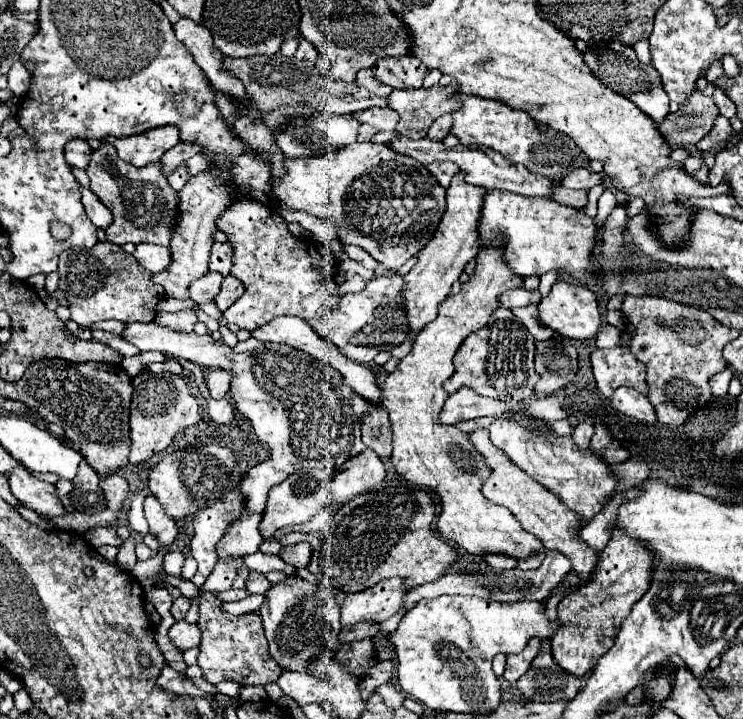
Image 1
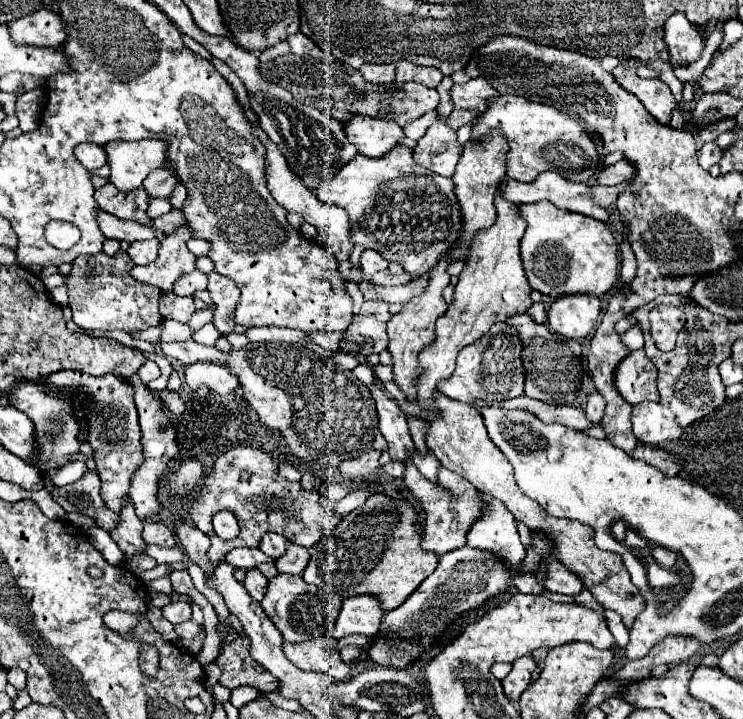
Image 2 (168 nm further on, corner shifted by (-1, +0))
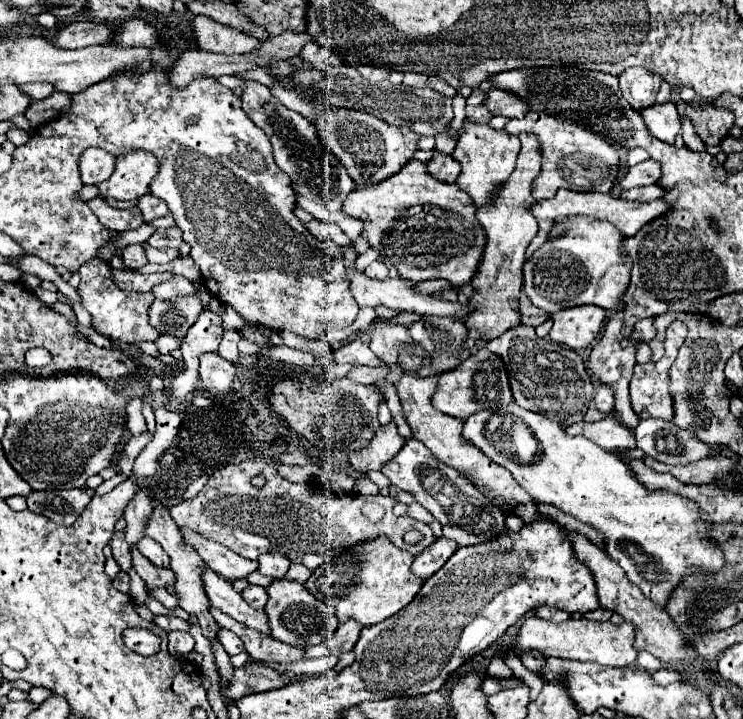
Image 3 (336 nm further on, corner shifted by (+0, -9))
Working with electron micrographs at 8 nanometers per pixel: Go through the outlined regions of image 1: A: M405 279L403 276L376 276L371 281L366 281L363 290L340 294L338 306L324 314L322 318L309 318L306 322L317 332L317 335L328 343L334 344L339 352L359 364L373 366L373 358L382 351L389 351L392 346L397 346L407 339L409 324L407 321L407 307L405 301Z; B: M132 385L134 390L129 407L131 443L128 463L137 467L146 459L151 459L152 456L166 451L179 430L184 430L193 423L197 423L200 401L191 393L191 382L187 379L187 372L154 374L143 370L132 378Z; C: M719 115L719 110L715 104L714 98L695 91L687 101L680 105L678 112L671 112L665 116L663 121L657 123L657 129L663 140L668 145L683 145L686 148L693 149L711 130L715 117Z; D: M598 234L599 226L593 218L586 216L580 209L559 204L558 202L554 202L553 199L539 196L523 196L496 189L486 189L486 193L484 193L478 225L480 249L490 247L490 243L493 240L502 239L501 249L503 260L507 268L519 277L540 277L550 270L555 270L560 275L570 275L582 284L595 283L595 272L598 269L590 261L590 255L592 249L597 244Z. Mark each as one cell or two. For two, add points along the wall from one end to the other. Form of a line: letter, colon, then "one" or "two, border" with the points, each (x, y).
A: one
B: one
C: one
D: one

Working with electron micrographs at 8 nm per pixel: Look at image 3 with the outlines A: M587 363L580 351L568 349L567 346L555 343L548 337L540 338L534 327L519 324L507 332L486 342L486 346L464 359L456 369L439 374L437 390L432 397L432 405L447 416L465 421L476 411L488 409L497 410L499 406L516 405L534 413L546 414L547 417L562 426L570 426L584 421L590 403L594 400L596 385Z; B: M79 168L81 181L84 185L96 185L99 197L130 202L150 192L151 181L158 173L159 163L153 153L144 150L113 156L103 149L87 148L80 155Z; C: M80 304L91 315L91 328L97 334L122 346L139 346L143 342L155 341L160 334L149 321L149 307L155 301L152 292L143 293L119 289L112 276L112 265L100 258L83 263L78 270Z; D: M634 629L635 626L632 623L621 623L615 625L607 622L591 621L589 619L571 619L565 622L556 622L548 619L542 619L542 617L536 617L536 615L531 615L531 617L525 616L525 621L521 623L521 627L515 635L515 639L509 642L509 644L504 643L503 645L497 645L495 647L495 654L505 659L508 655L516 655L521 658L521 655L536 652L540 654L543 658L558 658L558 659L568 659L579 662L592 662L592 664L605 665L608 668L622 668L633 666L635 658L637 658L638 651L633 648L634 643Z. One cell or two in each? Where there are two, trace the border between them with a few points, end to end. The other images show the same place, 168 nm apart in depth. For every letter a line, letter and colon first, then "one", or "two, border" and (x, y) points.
A: two, border (485, 347), (502, 359), (508, 375), (512, 397), (515, 401)
B: two, border (115, 156), (112, 172), (96, 186)
C: one
D: one

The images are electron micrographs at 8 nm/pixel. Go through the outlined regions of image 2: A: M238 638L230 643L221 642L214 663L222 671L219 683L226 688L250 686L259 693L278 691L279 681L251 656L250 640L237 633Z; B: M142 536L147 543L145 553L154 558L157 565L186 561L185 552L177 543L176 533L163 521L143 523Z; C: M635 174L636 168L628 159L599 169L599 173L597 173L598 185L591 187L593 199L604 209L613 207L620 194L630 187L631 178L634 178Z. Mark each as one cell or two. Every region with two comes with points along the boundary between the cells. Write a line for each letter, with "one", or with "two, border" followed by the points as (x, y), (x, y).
A: one
B: two, border (147, 544), (151, 543), (157, 546), (173, 546), (178, 544)
C: two, border (630, 181), (624, 180), (616, 185), (598, 185)

